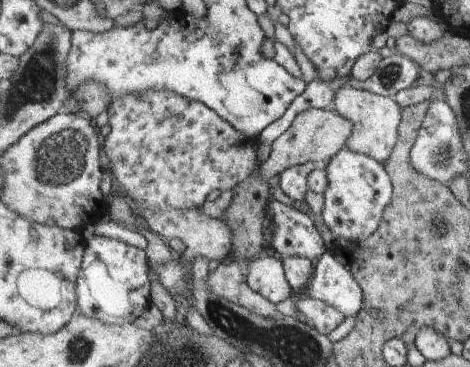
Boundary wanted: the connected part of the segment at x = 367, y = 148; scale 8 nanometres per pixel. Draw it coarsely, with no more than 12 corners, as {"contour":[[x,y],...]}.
{"contour":[[341,87],[333,108],[353,122],[346,147],[380,163],[399,140],[394,97]]}

